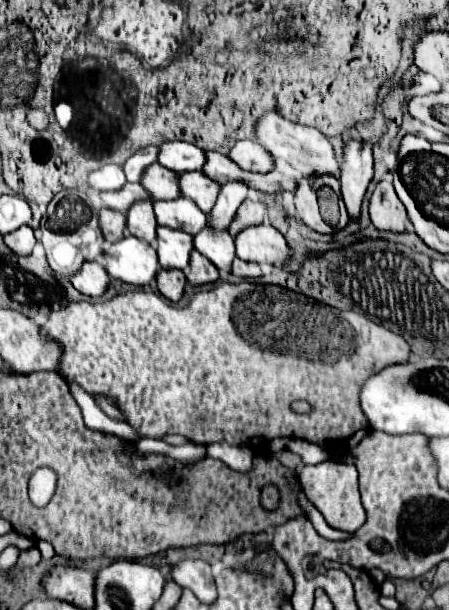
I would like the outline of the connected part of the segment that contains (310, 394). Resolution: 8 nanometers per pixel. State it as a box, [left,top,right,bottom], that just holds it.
[42,282,412,452]

